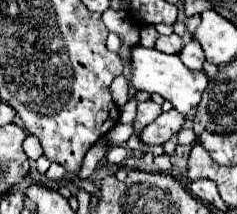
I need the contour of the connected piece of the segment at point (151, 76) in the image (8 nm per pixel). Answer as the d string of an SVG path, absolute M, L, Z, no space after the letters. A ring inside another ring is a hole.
M134 46L128 54L128 62L130 62L130 74L128 74L130 84L136 90L160 94L180 114L192 114L192 110L200 104L200 96L202 96L204 88L208 86L208 78L204 76L204 72L188 70L176 54L170 56L170 54L162 54L162 52L154 50L154 48Z

